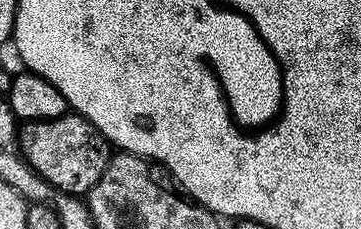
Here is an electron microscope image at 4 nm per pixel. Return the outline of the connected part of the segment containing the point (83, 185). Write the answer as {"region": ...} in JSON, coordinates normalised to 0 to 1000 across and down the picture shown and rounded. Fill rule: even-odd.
{"region":[[[186,493],[144,528],[64,533],[50,581],[50,642],[75,721],[111,773],[122,773],[122,790],[133,790],[141,817],[158,825],[169,847],[219,860],[247,843],[266,808],[266,790],[277,790],[296,712],[310,690],[307,646],[285,590],[233,507],[213,493]]]}

